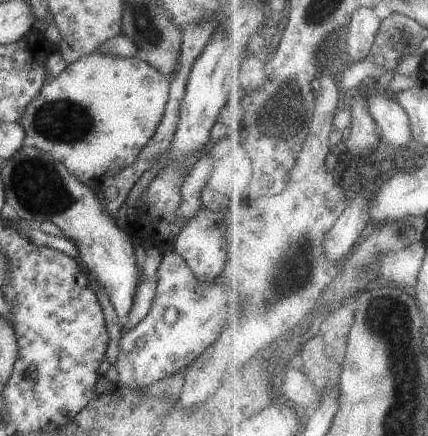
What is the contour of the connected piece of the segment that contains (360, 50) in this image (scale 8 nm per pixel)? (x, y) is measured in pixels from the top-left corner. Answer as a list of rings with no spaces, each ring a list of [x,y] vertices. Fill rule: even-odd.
[[[364,7],[354,13],[348,34],[348,53],[355,62],[366,60],[370,52],[379,44],[382,18],[376,14],[376,10]]]

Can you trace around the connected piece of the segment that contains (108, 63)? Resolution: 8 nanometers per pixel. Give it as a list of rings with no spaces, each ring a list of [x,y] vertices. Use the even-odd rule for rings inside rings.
[[[96,51],[70,62],[56,76],[48,75],[19,123],[24,127],[27,142],[49,152],[77,179],[88,184],[93,178],[114,176],[137,161],[142,147],[152,138],[160,124],[168,99],[167,76],[144,58],[110,56]]]

